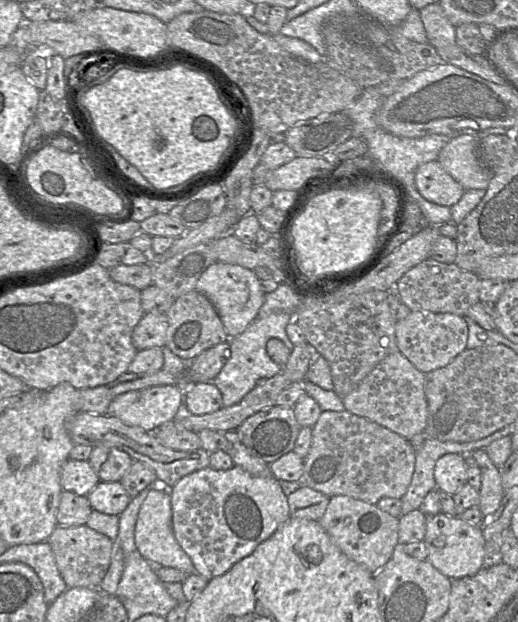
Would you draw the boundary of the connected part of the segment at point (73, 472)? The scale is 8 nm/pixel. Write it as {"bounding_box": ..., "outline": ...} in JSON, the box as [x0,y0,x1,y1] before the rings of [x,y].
{"bounding_box":[60,458,99,496],"outline":[[[68,458],[62,465],[60,471],[62,490],[87,496],[99,481],[89,461]]]}

